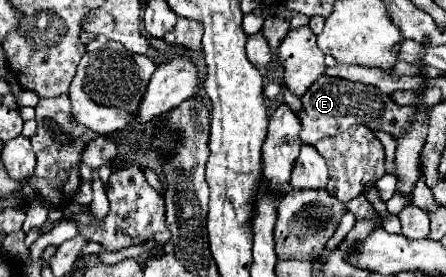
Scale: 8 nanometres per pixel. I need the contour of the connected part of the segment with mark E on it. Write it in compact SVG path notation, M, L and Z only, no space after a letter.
M318 77L314 85L302 95L302 111L298 113L302 131L300 139L306 145L316 145L324 137L332 137L336 133L346 131L350 125L366 125L368 129L380 129L398 137L404 127L410 125L410 117L414 107L400 107L390 101L386 93L380 93L372 85L352 83L338 77Z

